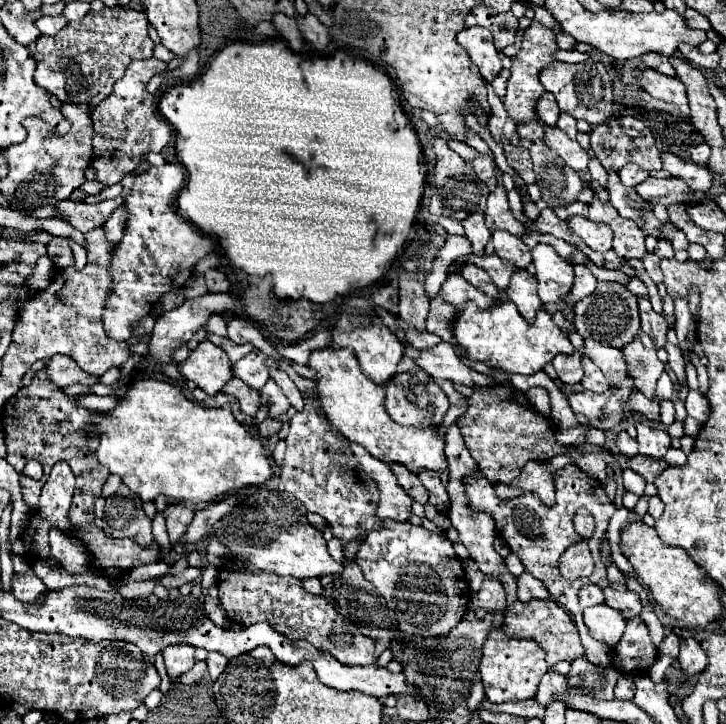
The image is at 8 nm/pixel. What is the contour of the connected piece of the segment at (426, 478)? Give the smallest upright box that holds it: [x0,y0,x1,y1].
[418,470,450,510]

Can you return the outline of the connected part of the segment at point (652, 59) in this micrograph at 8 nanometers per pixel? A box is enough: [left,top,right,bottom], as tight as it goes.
[642,54,676,76]

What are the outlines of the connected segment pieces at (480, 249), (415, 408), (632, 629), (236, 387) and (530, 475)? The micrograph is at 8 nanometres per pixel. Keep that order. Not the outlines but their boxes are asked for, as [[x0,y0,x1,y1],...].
[[464,214,490,256],[386,370,450,428],[612,620,658,675],[222,378,260,416],[494,462,554,506]]

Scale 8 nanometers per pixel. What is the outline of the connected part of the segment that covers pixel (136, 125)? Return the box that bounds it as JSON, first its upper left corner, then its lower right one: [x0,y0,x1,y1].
[92,58,172,188]

